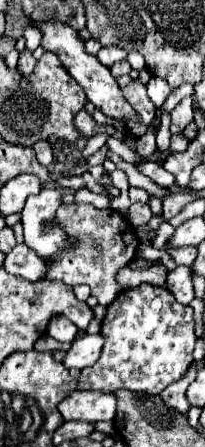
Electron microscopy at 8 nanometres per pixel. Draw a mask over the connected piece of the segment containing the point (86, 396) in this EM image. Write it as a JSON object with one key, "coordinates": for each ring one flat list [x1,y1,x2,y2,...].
{"coordinates":[[75,391,59,403,59,411,65,421,113,421,115,395,103,391]]}

